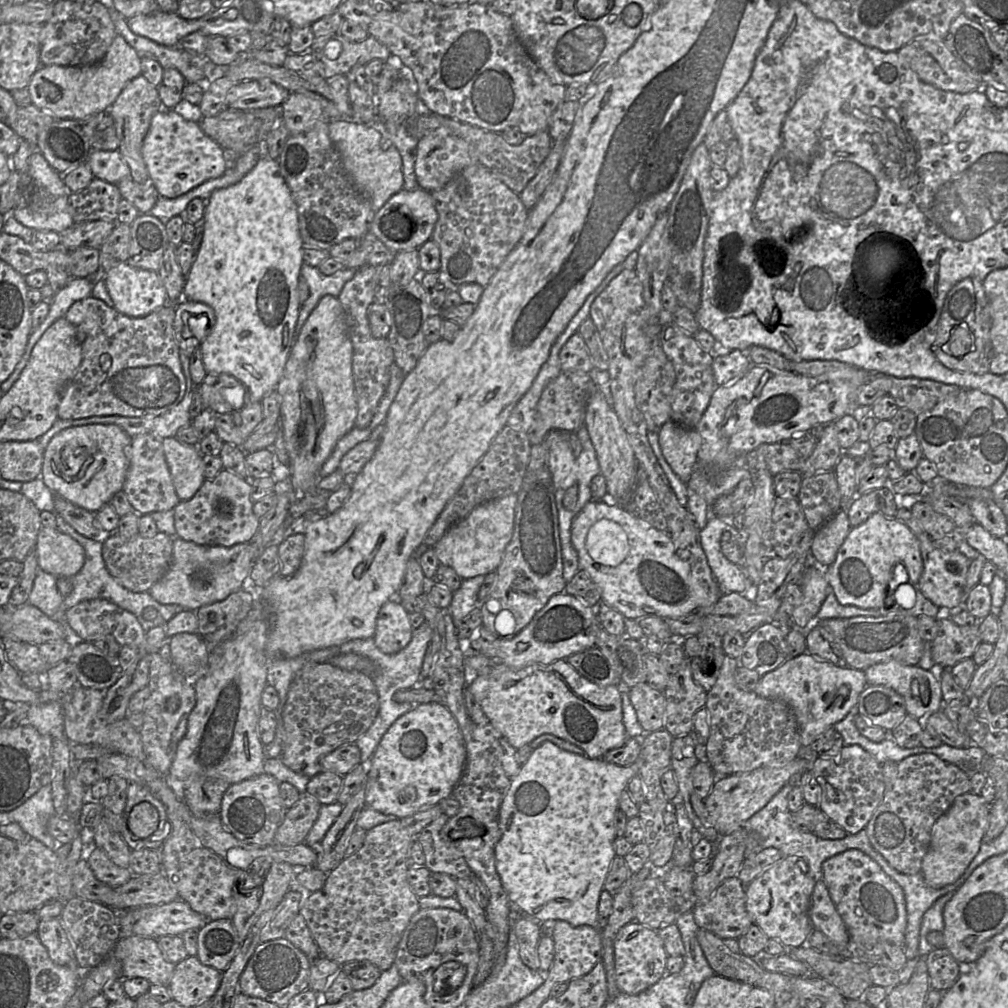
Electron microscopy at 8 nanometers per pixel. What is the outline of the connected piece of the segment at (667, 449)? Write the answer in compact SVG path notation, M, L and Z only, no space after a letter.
M672 420L658 432L662 454L680 480L687 484L698 466L698 451L702 438L695 428L687 428Z

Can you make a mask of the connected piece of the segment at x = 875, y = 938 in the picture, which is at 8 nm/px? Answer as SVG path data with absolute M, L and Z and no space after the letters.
M858 849L838 853L823 862L822 879L850 940L858 943L887 941L904 949L907 926L904 892L871 857Z

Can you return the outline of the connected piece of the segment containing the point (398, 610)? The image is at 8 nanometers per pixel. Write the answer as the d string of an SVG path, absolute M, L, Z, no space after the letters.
M397 598L388 600L380 609L374 642L384 654L396 654L404 649L413 636L409 613Z

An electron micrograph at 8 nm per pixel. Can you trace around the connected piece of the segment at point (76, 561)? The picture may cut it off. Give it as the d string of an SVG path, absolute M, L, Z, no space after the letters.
M42 527L35 545L38 568L58 577L72 578L83 567L85 551L72 537L57 528Z

